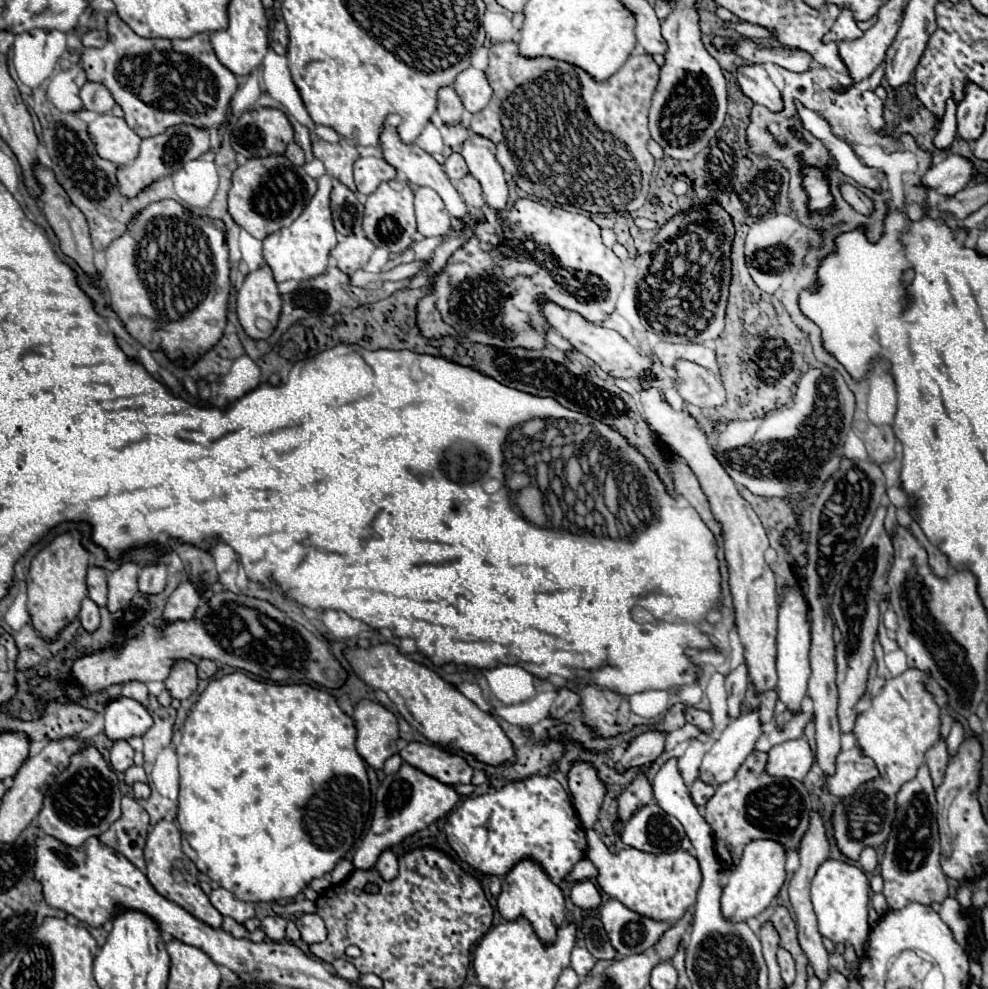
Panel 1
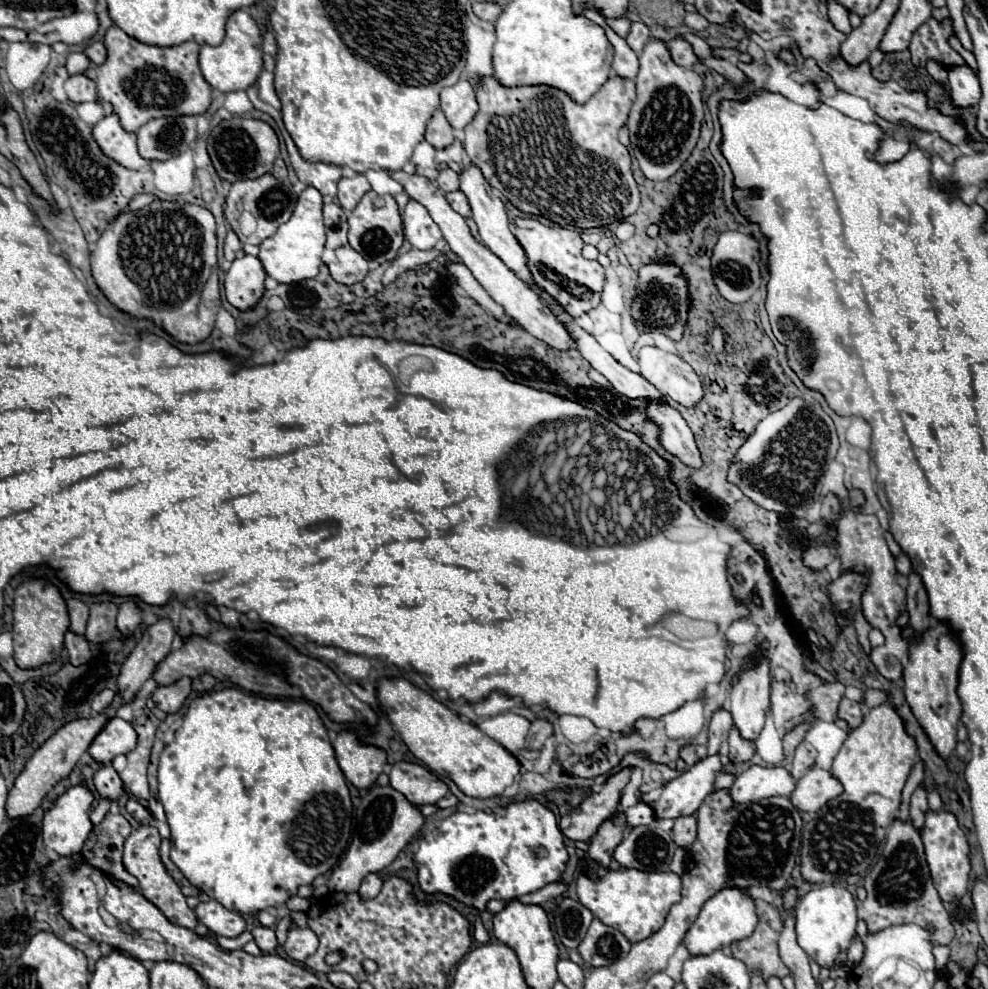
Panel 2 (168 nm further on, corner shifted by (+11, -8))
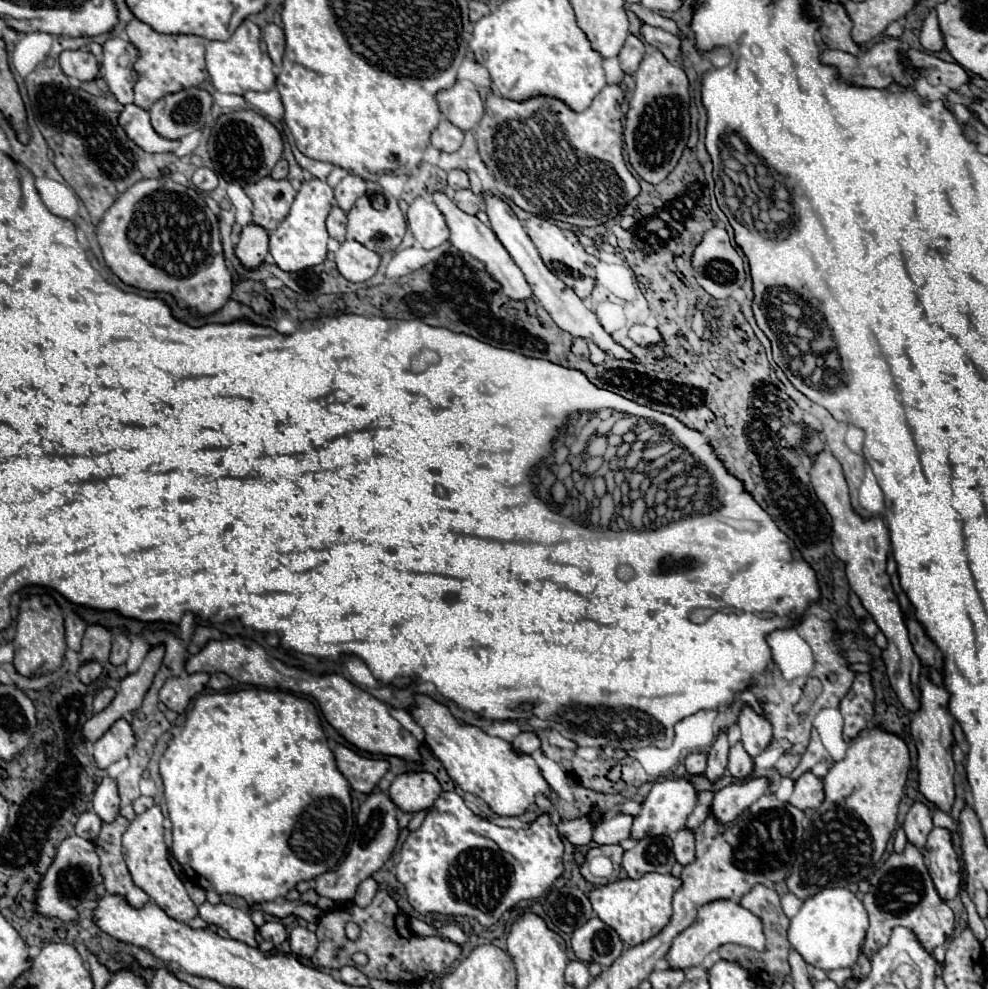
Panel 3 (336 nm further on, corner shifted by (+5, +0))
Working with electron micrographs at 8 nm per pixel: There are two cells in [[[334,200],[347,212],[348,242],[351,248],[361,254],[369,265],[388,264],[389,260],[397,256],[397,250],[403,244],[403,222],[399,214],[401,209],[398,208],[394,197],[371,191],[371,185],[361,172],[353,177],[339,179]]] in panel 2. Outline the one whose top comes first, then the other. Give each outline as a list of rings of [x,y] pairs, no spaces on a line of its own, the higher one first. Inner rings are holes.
[[[356,173],[353,177],[342,177],[337,186],[337,195],[334,198],[344,211],[353,210],[366,192],[371,191],[371,185],[365,179],[364,173]]]
[[[369,191],[353,210],[346,213],[349,222],[348,242],[369,265],[388,264],[389,260],[397,256],[397,250],[403,244],[403,222],[399,211],[401,209],[398,208],[394,197]]]

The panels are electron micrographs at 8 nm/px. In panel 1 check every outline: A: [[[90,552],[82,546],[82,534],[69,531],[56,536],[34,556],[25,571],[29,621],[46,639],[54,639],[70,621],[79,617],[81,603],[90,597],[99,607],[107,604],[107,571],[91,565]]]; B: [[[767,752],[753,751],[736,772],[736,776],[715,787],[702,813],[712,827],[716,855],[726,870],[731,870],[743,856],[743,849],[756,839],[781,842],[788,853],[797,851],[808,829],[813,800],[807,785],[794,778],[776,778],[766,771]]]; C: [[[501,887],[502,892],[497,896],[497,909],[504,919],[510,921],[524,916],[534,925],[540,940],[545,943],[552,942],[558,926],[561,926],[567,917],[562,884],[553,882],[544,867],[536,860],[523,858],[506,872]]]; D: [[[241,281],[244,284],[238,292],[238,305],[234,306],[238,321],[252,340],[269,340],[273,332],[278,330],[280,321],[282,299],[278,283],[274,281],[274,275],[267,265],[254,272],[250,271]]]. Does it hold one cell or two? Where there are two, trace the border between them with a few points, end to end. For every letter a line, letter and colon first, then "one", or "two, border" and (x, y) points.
A: two, border (90, 563), (86, 571), (87, 596)
B: one
C: one
D: one

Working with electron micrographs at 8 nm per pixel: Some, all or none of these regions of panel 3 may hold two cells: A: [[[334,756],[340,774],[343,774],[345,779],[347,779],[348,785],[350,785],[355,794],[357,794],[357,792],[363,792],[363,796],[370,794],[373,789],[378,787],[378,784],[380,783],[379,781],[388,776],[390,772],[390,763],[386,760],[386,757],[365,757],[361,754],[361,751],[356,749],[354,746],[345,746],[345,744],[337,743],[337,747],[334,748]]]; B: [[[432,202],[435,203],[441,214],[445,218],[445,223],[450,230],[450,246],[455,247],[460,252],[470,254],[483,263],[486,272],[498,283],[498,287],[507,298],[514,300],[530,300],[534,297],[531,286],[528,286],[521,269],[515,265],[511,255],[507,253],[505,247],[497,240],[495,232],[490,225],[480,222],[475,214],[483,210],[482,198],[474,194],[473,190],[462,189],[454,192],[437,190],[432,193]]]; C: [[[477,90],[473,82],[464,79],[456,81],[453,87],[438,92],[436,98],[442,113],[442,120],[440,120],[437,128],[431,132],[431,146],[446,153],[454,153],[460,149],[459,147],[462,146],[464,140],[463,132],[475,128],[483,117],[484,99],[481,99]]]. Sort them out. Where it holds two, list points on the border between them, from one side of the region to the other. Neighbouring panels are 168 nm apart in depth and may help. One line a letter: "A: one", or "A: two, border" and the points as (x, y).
A: one
B: two, border (451, 194), (451, 199), (461, 209), (474, 215)
C: two, border (442, 117), (456, 125), (462, 132)

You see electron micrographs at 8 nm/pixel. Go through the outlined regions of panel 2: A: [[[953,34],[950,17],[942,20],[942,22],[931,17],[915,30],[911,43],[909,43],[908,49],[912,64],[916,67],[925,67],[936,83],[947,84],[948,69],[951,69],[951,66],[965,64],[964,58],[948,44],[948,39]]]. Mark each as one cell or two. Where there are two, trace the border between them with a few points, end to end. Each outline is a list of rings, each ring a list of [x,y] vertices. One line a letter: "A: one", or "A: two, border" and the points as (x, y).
A: two, border (925, 66), (925, 63), (931, 58), (939, 61), (947, 69)

